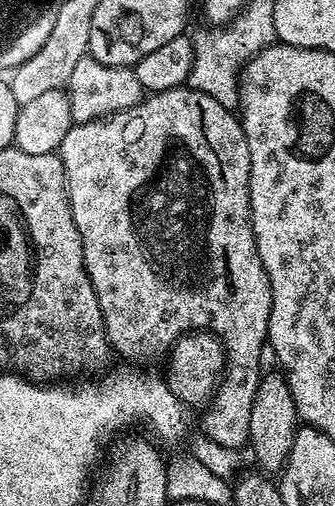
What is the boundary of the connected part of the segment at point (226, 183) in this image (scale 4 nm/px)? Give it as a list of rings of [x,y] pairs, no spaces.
[[[175,86],[169,90],[158,90],[149,93],[137,106],[109,114],[107,118],[95,118],[92,122],[73,124],[62,140],[59,151],[70,212],[74,216],[74,224],[82,236],[82,256],[84,267],[90,276],[90,284],[94,288],[94,296],[98,296],[98,308],[102,308],[102,320],[108,333],[108,344],[113,351],[121,354],[121,359],[132,364],[144,364],[147,358],[163,359],[172,346],[184,334],[192,331],[208,331],[219,338],[224,346],[223,377],[212,395],[212,399],[203,411],[204,419],[200,426],[204,434],[216,446],[224,450],[236,450],[239,446],[249,445],[251,405],[254,404],[255,390],[258,388],[262,368],[260,357],[263,356],[268,340],[270,324],[270,280],[266,276],[266,268],[262,268],[262,260],[258,256],[256,237],[250,216],[250,148],[246,148],[246,136],[240,126],[240,119],[233,111],[222,108],[214,96],[206,96],[206,92],[191,90],[189,86]]]

